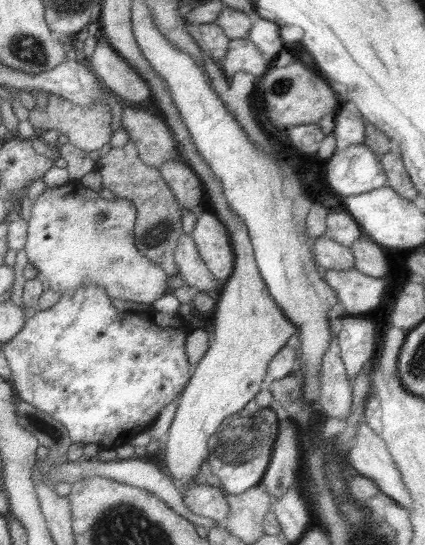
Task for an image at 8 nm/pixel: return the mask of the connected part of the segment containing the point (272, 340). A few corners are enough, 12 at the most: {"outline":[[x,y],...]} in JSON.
{"outline":[[245,223],[179,393],[165,473],[185,489],[221,421],[261,391],[295,325],[269,297]]}

